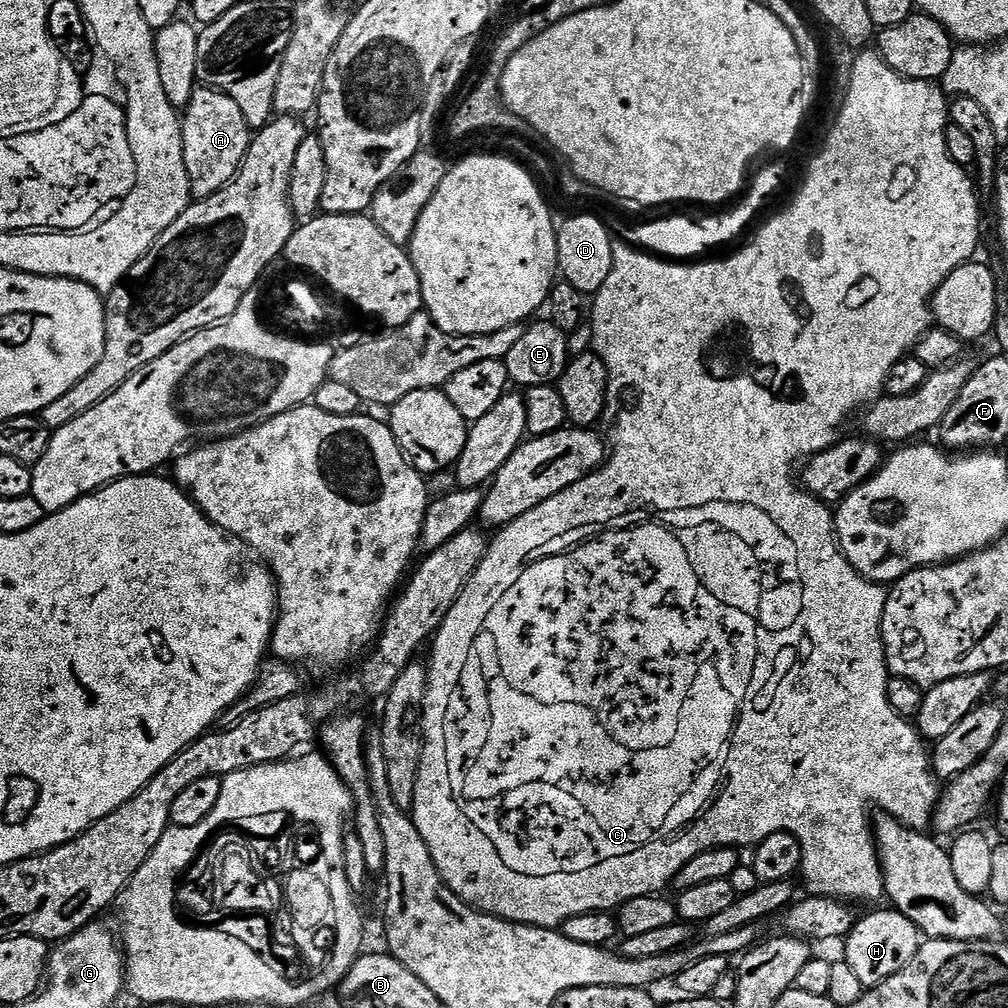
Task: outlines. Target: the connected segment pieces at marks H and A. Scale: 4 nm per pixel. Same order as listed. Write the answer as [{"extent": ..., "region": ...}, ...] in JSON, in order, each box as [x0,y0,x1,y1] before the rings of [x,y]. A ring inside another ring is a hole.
[{"extent":[843,910,922,989],"region":[[[895,910],[888,912],[872,912],[855,921],[852,926],[852,933],[843,941],[843,959],[848,962],[851,970],[854,970],[860,983],[865,989],[876,988],[886,978],[898,974],[914,954],[918,954],[922,943],[922,933],[910,918]]]},{"extent":[182,86,253,197],"region":[[[197,86],[182,112],[182,146],[193,197],[212,196],[236,177],[240,163],[252,144],[253,135],[253,129],[249,128],[246,118],[242,118],[242,110],[238,110],[234,98],[216,88]]]}]

